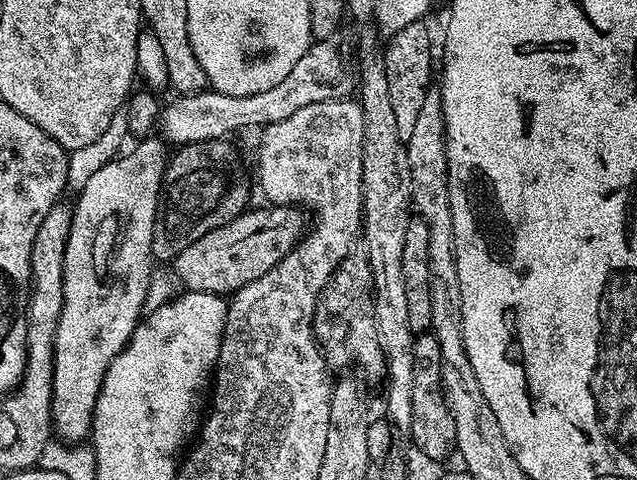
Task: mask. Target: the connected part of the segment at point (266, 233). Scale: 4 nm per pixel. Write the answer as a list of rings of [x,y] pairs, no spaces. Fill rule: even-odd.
[[[270,204],[269,209],[246,208],[231,223],[207,231],[203,239],[195,239],[191,247],[183,247],[171,262],[176,280],[194,293],[232,295],[247,283],[267,275],[301,242],[307,232],[307,217],[298,206]],[[174,269],[174,270],[173,270]],[[177,272],[177,273],[176,273]]]

